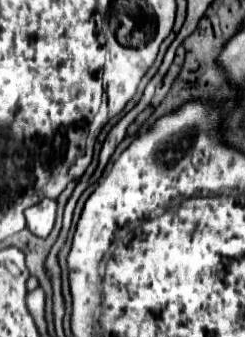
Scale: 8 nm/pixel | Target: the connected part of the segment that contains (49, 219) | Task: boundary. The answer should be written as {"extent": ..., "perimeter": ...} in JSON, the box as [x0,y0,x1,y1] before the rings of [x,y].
{"extent":[25,199,57,237],"perimeter":[[[43,199],[41,203],[29,207],[25,211],[27,229],[37,237],[47,237],[55,223],[55,209],[57,209],[57,203],[53,199]]]}

